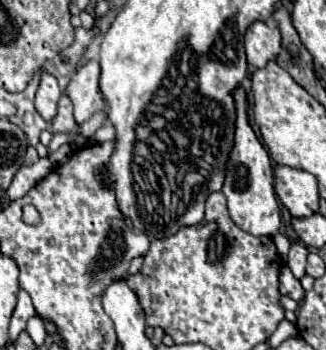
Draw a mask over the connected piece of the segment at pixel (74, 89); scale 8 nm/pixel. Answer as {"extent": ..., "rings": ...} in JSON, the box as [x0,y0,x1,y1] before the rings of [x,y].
{"extent":[65,60,107,124],"rings":[[[87,60],[69,80],[65,92],[73,102],[77,124],[87,122],[95,112],[105,110],[107,102],[99,90],[99,60]]]}

